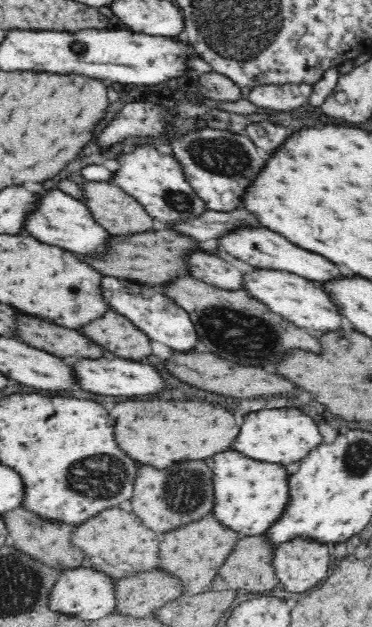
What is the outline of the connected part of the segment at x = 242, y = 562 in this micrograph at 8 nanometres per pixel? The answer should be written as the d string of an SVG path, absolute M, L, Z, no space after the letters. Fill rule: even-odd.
M243 537L227 557L225 565L219 569L211 589L235 592L243 589L249 591L250 596L273 589L277 585L277 577L273 573L271 559L273 547L265 543L265 537Z

